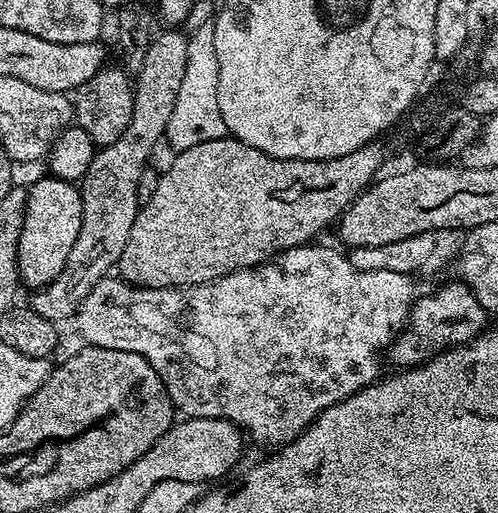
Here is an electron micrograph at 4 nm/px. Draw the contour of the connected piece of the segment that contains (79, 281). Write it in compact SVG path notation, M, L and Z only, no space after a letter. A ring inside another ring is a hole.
M176 28L161 29L153 38L150 48L146 48L146 60L142 60L142 68L134 76L132 92L134 108L130 116L130 124L126 132L118 136L118 140L97 149L86 176L79 183L82 196L82 228L78 232L78 240L74 240L74 248L70 248L70 256L62 273L48 286L39 287L33 293L36 295L30 299L32 310L38 312L38 316L46 316L46 320L63 324L67 318L68 321L75 319L76 312L80 309L80 301L90 296L94 284L98 284L113 273L122 256L122 248L126 248L126 240L130 240L130 228L134 228L136 213L141 207L138 200L138 180L142 180L146 167L151 163L148 161L151 160L156 145L162 142L168 133L170 116L174 112L174 100L178 100L178 88L182 88L182 76L186 76L189 35L180 33L184 32Z

